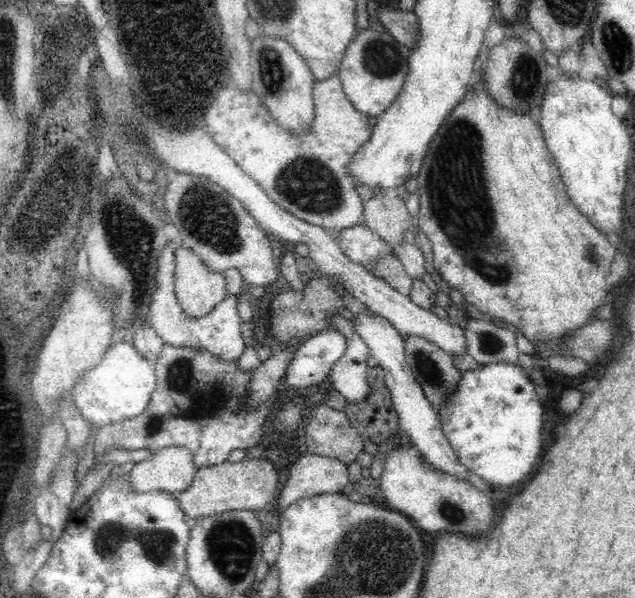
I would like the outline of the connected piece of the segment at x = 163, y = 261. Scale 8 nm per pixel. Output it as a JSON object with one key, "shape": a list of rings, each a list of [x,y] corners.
{"shape":[[[171,243],[163,247],[159,255],[156,271],[156,291],[153,294],[153,302],[150,306],[150,325],[155,333],[161,337],[164,343],[177,348],[193,349],[197,353],[209,353],[219,356],[221,360],[227,360],[229,363],[235,363],[241,356],[244,347],[243,337],[241,336],[242,319],[237,314],[237,296],[231,295],[229,300],[221,301],[212,313],[200,319],[189,319],[185,313],[179,309],[179,303],[173,293],[173,272],[175,272],[175,263],[173,263],[173,248]]]}

